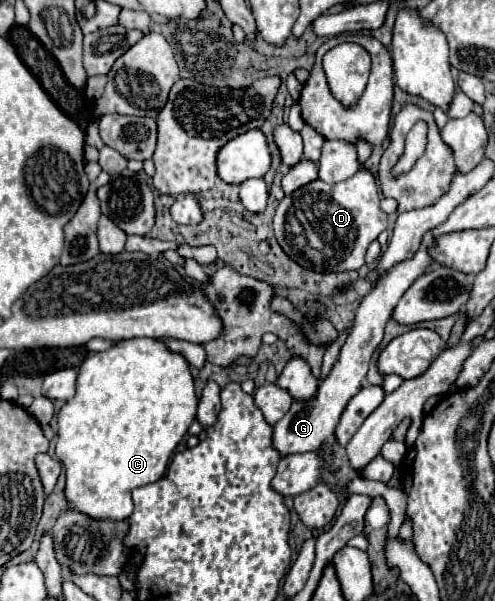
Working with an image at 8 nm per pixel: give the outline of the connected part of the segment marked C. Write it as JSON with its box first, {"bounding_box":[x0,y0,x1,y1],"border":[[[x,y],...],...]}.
{"bounding_box":[55,339,197,521],"border":[[[127,339],[105,353],[91,353],[79,367],[77,393],[67,401],[57,419],[55,455],[65,467],[65,497],[69,509],[85,513],[91,519],[123,521],[133,513],[131,491],[155,483],[167,471],[169,459],[187,433],[197,413],[197,395],[187,359],[171,353],[157,339]]]}

